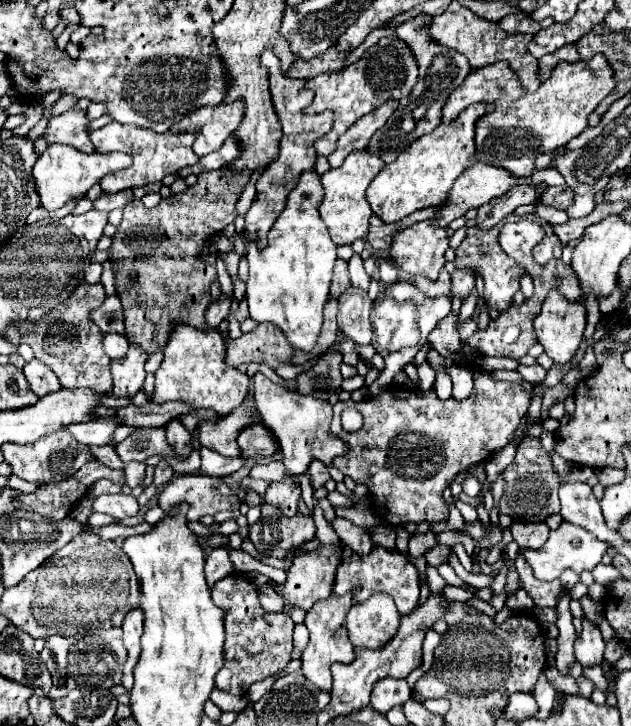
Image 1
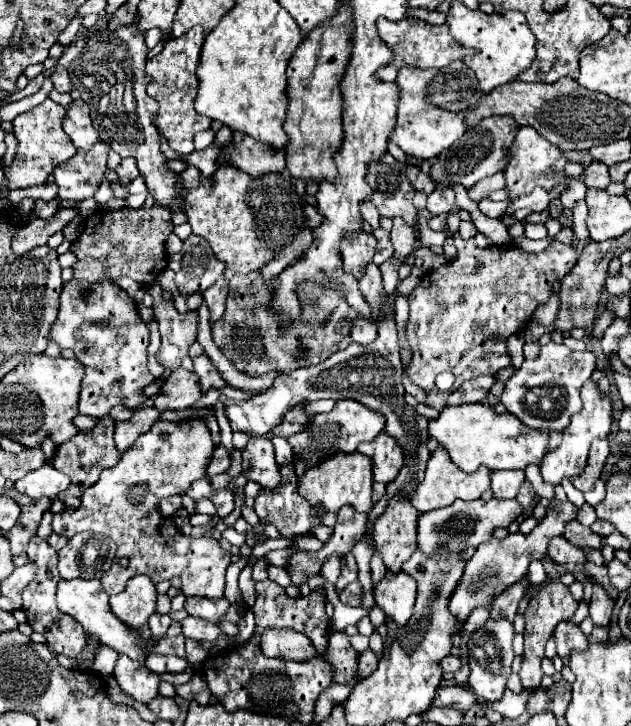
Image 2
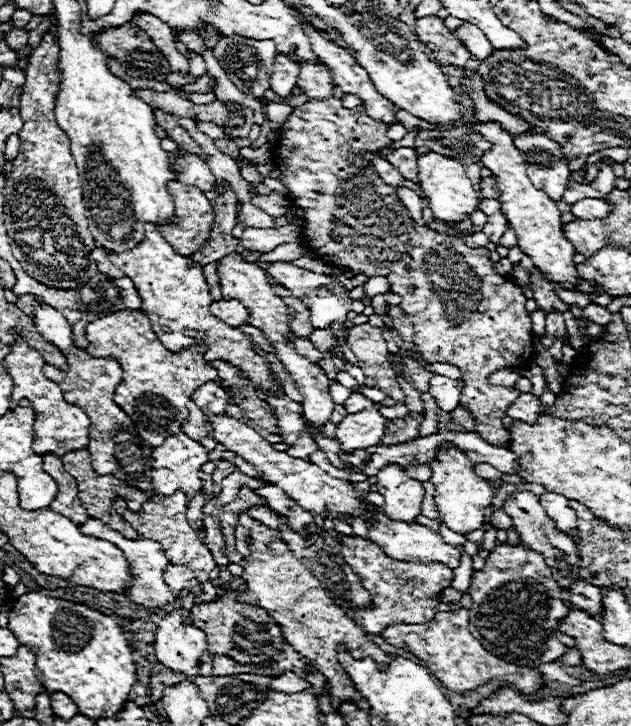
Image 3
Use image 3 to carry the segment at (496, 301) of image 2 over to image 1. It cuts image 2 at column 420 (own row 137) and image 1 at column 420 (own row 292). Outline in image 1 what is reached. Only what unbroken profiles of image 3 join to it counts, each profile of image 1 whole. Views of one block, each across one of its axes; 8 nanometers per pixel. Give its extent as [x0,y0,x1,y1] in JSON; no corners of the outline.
[332,372,530,526]

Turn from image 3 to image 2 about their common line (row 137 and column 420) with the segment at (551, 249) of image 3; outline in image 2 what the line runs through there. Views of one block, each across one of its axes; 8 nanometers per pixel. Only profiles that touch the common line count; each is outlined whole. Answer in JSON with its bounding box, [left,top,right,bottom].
[412,448,490,512]

